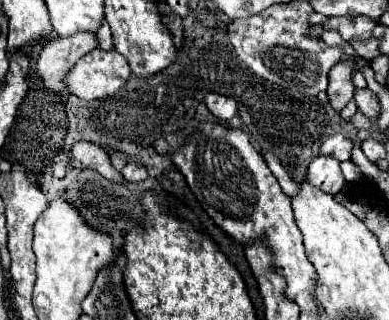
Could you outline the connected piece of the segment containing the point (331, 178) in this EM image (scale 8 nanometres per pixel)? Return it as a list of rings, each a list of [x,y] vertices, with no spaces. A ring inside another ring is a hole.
[[[314,157],[308,165],[306,181],[332,195],[340,193],[346,183],[340,171],[340,163],[334,157]]]

